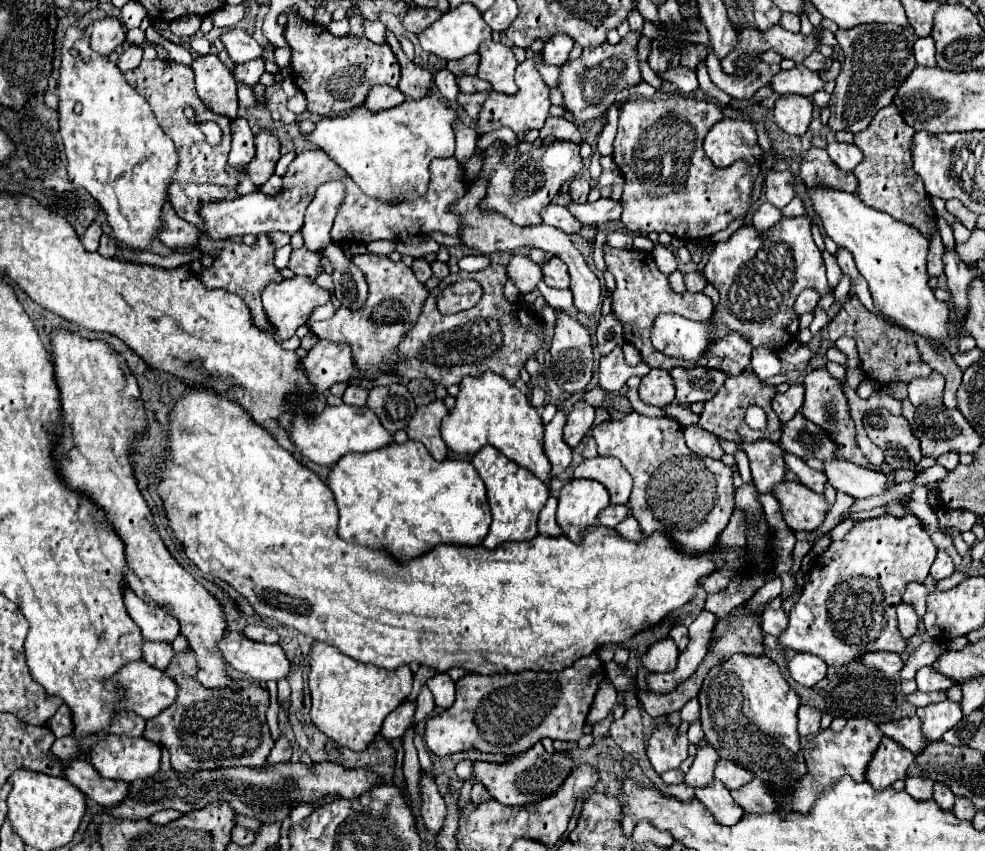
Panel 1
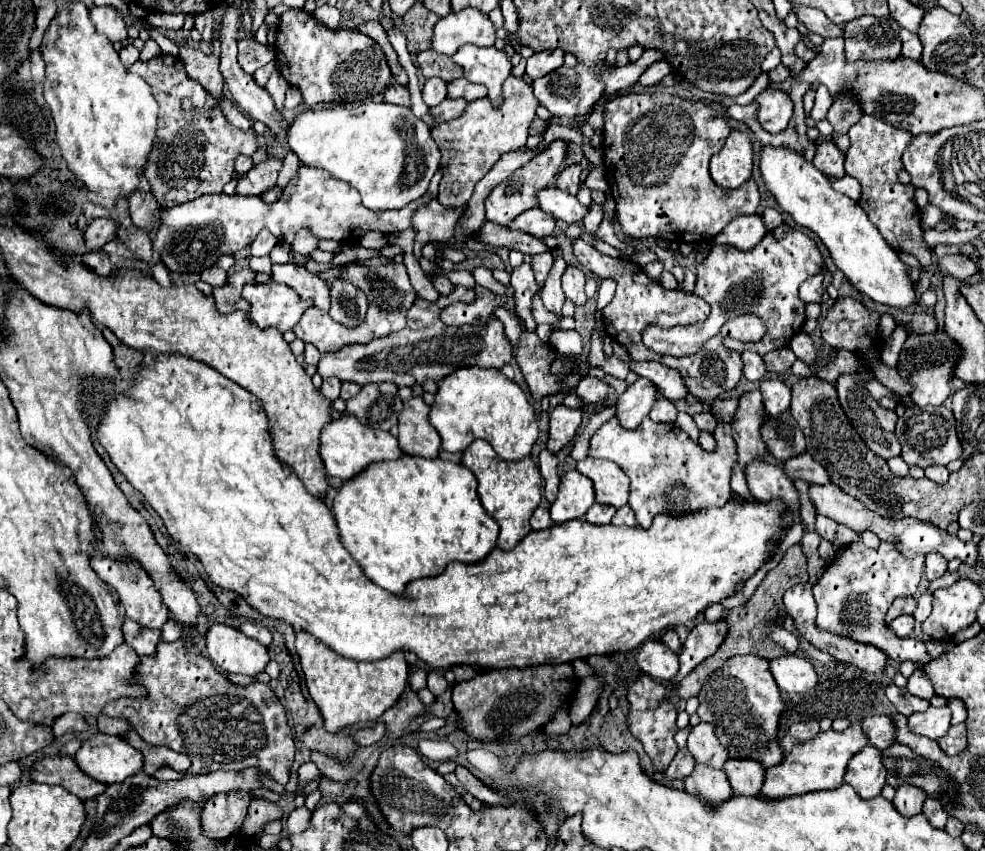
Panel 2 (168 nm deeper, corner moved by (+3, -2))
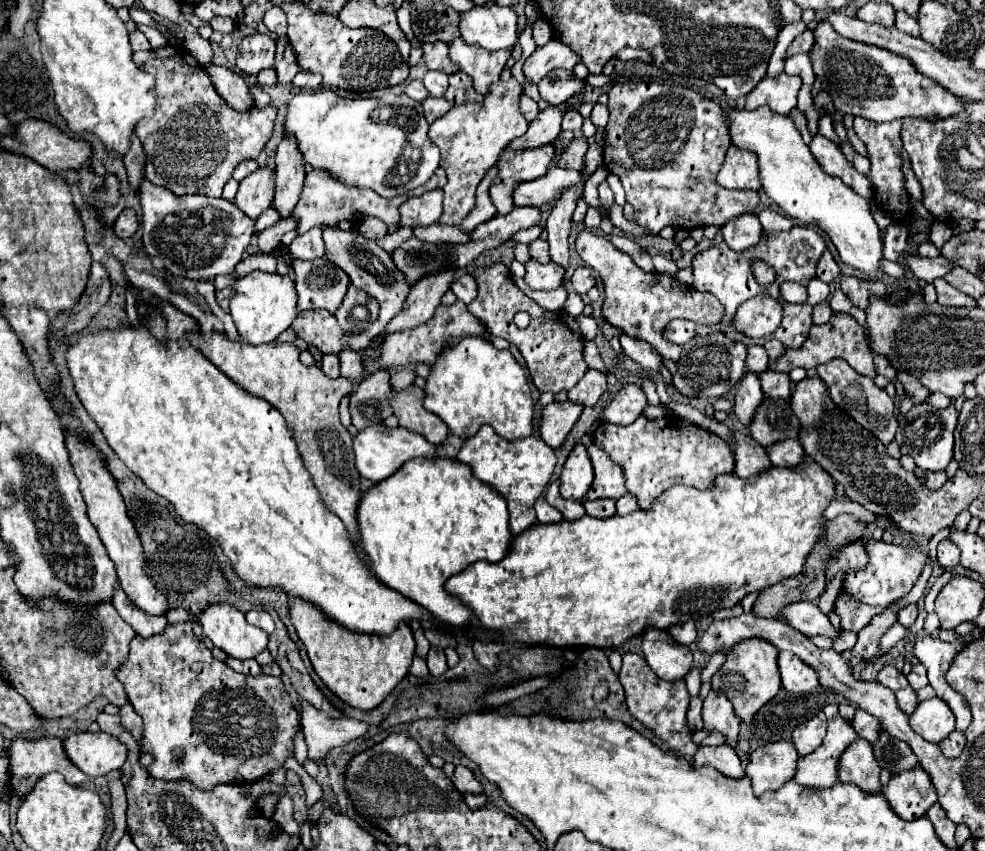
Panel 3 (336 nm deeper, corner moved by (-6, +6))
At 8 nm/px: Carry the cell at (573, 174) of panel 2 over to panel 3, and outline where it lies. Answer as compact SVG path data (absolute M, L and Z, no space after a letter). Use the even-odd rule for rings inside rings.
M576 138L572 140L572 144L566 148L566 152L562 154L558 166L560 168L572 168L572 170L584 170L584 154L588 150L588 142L584 138Z

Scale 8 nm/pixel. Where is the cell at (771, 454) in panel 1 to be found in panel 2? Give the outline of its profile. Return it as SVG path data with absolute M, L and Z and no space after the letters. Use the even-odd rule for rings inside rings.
M759 390L747 392L739 398L739 406L735 410L735 418L731 422L733 426L733 440L737 444L737 456L741 468L751 462L751 458L763 460L765 446L759 438L759 426L763 424L763 402Z

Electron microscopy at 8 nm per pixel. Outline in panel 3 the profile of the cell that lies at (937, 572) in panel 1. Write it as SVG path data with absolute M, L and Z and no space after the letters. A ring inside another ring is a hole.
M942 540L942 542L938 544L938 562L940 562L942 568L952 568L952 566L956 566L956 564L960 562L960 550L958 550L952 542Z

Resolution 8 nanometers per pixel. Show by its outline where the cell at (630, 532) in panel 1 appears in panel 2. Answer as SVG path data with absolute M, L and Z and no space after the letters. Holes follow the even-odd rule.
M621 506L619 510L617 510L617 514L613 516L613 520L611 520L615 526L621 526L621 524L625 524L625 526L635 526L637 522L635 522L635 516L633 516L633 510L631 510L631 506Z

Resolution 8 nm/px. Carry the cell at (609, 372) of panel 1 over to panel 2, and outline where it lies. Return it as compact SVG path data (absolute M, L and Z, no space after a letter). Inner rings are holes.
M585 376L585 378L581 378L579 386L575 388L575 394L579 396L579 400L585 406L589 406L589 404L595 404L595 402L603 400L607 396L607 390L609 390L609 386L605 382L601 382L597 378L591 378L591 376Z

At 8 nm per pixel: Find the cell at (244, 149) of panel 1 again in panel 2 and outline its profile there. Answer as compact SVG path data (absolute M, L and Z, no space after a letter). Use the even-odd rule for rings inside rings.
M239 156L237 162L235 162L235 178L245 176L251 168L253 168L253 160L247 158L247 156Z

